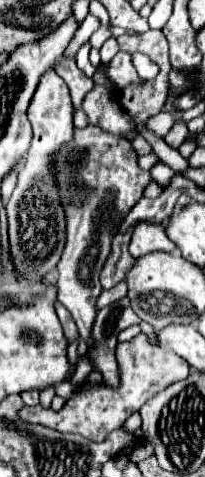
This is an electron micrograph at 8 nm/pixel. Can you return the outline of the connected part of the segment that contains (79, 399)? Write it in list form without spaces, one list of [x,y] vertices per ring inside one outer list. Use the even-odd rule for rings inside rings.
[[[139,334],[129,342],[117,344],[117,364],[119,364],[119,376],[121,376],[119,390],[113,390],[109,386],[101,386],[101,388],[81,386],[79,392],[71,400],[67,400],[65,406],[57,412],[43,406],[33,406],[33,408],[25,406],[19,412],[19,416],[31,424],[43,424],[59,432],[75,432],[93,442],[103,442],[109,432],[121,428],[123,422],[133,412],[137,412],[151,396],[167,388],[171,382],[177,382],[189,376],[189,364],[183,358],[179,358],[175,352],[165,350],[161,346],[151,346],[145,334]]]

